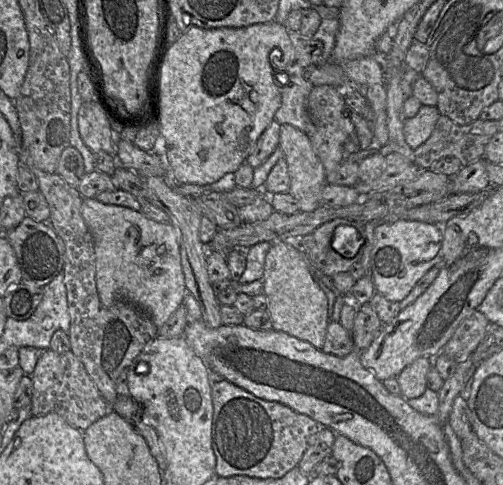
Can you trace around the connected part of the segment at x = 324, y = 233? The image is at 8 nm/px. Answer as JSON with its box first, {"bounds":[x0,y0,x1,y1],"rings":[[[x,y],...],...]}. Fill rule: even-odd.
{"bounds":[298,219,365,277],"rings":[[[334,219],[334,220],[331,220],[329,222],[326,222],[320,225],[314,232],[300,238],[298,240],[298,246],[308,257],[311,267],[317,272],[319,272],[320,274],[333,277],[335,274],[340,273],[340,272],[349,272],[350,268],[355,263],[360,261],[364,247],[358,251],[355,257],[351,259],[346,259],[331,248],[331,241],[333,238],[333,233],[334,233],[335,228],[339,225],[353,226],[359,231],[359,233],[363,237],[364,245],[365,245],[365,231],[363,229],[364,224],[365,223],[358,223],[358,222],[348,220],[348,219]]]}

